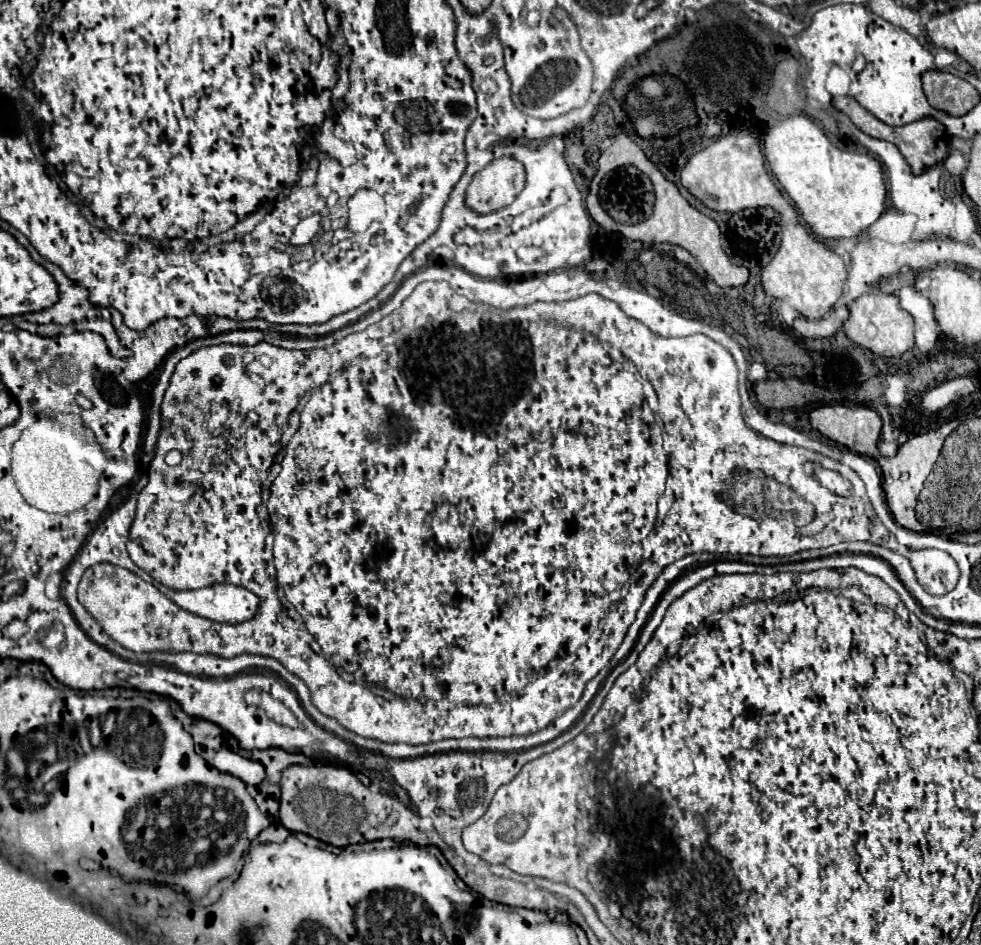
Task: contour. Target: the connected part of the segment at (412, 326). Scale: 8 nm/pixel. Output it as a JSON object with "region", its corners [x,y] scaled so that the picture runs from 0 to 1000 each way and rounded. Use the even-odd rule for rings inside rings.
{"region":[[[434,297],[434,299],[428,299],[428,302],[424,304],[424,308],[420,308],[420,312],[418,312],[418,314],[416,314],[416,316],[414,316],[414,319],[412,319],[400,333],[391,335],[387,342],[380,343],[370,350],[360,352],[333,368],[318,369],[318,371],[296,371],[296,369],[279,367],[279,365],[267,361],[267,363],[263,363],[263,365],[259,365],[259,367],[251,367],[251,365],[218,365],[218,367],[206,367],[206,369],[194,374],[190,380],[186,380],[186,382],[179,386],[179,393],[177,393],[177,397],[175,397],[175,401],[173,401],[173,410],[169,412],[169,418],[167,418],[167,424],[165,424],[165,456],[163,456],[163,465],[161,465],[161,471],[159,471],[159,481],[157,481],[157,486],[155,486],[155,490],[153,490],[153,509],[151,509],[151,513],[149,513],[149,515],[143,520],[143,524],[141,524],[139,547],[137,547],[137,551],[135,551],[135,558],[133,558],[133,570],[130,570],[128,579],[130,579],[133,589],[139,594],[139,598],[145,600],[155,613],[163,615],[165,619],[178,624],[191,624],[203,623],[210,621],[210,619],[214,619],[214,617],[226,617],[226,615],[228,615],[228,617],[239,617],[239,619],[245,619],[245,621],[253,621],[257,628],[261,628],[261,630],[267,634],[265,647],[261,649],[259,655],[249,657],[249,659],[243,659],[243,661],[230,661],[230,659],[220,659],[220,657],[206,655],[206,653],[194,653],[192,647],[181,644],[179,638],[173,636],[171,632],[167,632],[167,628],[163,628],[155,617],[149,617],[149,615],[141,613],[141,608],[135,606],[135,604],[130,604],[130,602],[122,602],[122,600],[118,600],[118,598],[110,598],[110,596],[100,596],[100,598],[94,598],[94,600],[90,600],[90,602],[86,604],[84,615],[82,615],[82,619],[80,619],[80,636],[90,644],[90,649],[102,659],[102,663],[104,663],[116,678],[120,678],[124,685],[128,685],[128,687],[133,687],[133,689],[139,689],[139,691],[143,691],[143,689],[198,689],[198,691],[214,691],[214,693],[224,693],[224,695],[241,695],[241,693],[247,693],[247,691],[261,691],[261,693],[279,695],[279,697],[285,697],[285,702],[287,702],[296,712],[300,712],[302,716],[306,716],[306,719],[314,725],[314,729],[316,729],[316,733],[318,733],[318,744],[320,744],[330,757],[345,761],[353,771],[357,771],[357,774],[361,774],[361,776],[367,776],[369,780],[379,780],[379,782],[385,782],[385,784],[391,784],[391,786],[430,788],[430,786],[440,786],[440,784],[459,782],[459,780],[469,782],[469,780],[516,780],[516,778],[538,778],[538,776],[546,776],[546,774],[559,769],[559,765],[563,765],[563,761],[571,759],[575,752],[579,752],[581,748],[587,746],[587,742],[593,738],[595,725],[597,725],[597,723],[599,723],[599,721],[601,721],[601,719],[603,719],[603,716],[606,716],[606,714],[608,714],[608,712],[610,712],[610,710],[624,697],[624,693],[630,689],[630,685],[632,685],[632,680],[634,680],[634,676],[636,676],[640,663],[644,661],[644,657],[646,657],[646,653],[648,653],[648,647],[650,647],[652,638],[656,636],[656,628],[659,628],[661,621],[669,615],[669,611],[673,608],[673,604],[675,604],[681,596],[687,596],[689,592],[695,592],[697,587],[705,587],[705,585],[722,583],[722,585],[756,585],[756,587],[758,587],[758,585],[765,585],[765,587],[775,587],[775,589],[801,589],[801,587],[809,587],[809,585],[815,585],[815,583],[822,583],[822,581],[846,579],[846,577],[852,577],[852,575],[858,575],[858,572],[887,572],[887,575],[891,575],[891,577],[899,577],[899,579],[905,579],[905,581],[909,581],[909,583],[922,587],[922,589],[930,596],[930,602],[934,604],[934,613],[936,613],[936,617],[938,617],[948,630],[962,630],[962,628],[966,628],[966,625],[970,625],[970,623],[975,621],[977,611],[979,611],[979,604],[977,604],[975,594],[972,594],[964,583],[956,583],[956,581],[930,583],[930,581],[926,581],[926,579],[919,579],[919,577],[913,572],[913,568],[911,568],[909,564],[905,564],[905,560],[903,560],[903,558],[899,556],[899,551],[893,547],[893,541],[891,541],[891,537],[889,537],[889,532],[887,532],[887,528],[885,528],[885,524],[883,524],[883,515],[881,515],[879,507],[877,507],[866,494],[858,492],[858,490],[852,488],[852,486],[846,486],[846,484],[842,484],[842,481],[836,481],[836,479],[832,479],[832,477],[820,475],[820,473],[805,473],[805,471],[791,469],[791,467],[787,467],[787,465],[775,460],[773,456],[769,456],[767,452],[762,452],[762,450],[758,448],[756,437],[754,437],[754,418],[752,418],[752,390],[750,390],[750,382],[746,380],[746,376],[744,376],[734,363],[726,361],[726,359],[720,357],[720,354],[673,357],[673,354],[665,352],[656,342],[652,342],[652,340],[648,340],[648,338],[644,338],[644,335],[638,335],[636,329],[634,329],[626,319],[620,319],[620,316],[616,316],[616,314],[612,314],[612,312],[606,312],[606,310],[603,310],[603,312],[589,314],[589,316],[579,316],[579,319],[546,319],[544,323],[546,323],[544,328],[537,333],[534,333],[526,330],[525,325],[521,325],[520,327],[508,327],[508,325],[499,325],[499,323],[483,321],[483,319],[475,316],[473,312],[467,312],[465,308],[461,308],[461,304],[459,304],[457,299],[453,299],[453,297]],[[432,357],[434,357],[434,365],[436,365],[440,371],[444,371],[444,376],[440,376],[440,378],[457,378],[457,384],[455,384],[455,382],[453,382],[453,384],[440,384],[440,378],[436,378],[436,376],[432,376],[432,380],[424,382],[424,378],[420,376],[420,363],[432,363]],[[260,380],[261,386],[265,386],[265,397],[267,397],[267,401],[271,403],[271,410],[269,410],[269,403],[263,399],[263,396],[252,395],[251,388]],[[306,420],[312,420],[310,433],[306,435],[306,446],[308,446],[308,448],[306,448],[306,454],[305,452],[302,454],[302,458],[300,458],[300,462],[296,465],[296,469],[295,467],[294,469],[290,469],[290,467],[287,467],[287,460],[292,458],[294,441],[296,441],[296,437],[302,433],[302,429],[306,426]],[[254,435],[260,435],[265,439],[263,454],[261,454],[261,452],[254,454],[251,458],[251,467],[249,471],[247,471],[245,475],[241,475],[241,473],[234,469],[234,465],[230,465],[230,454],[239,448],[241,441],[242,449],[246,449]],[[220,465],[228,467],[228,473],[220,473],[220,469],[218,469]],[[173,475],[181,475],[181,477],[186,477],[186,481],[188,481],[188,486],[186,486],[186,490],[183,490],[181,494],[171,494],[171,492],[167,490],[167,481],[169,481]],[[826,490],[836,490],[836,492],[842,494],[842,496],[852,496],[854,501],[858,501],[858,503],[871,513],[871,524],[869,524],[869,526],[854,526],[854,524],[846,522],[846,520],[844,520],[842,515],[838,515],[838,513],[832,509],[832,505],[824,498],[824,492],[826,492]],[[748,496],[777,498],[779,503],[789,505],[791,509],[795,509],[795,511],[807,515],[818,528],[822,528],[822,532],[826,530],[826,534],[830,534],[832,543],[830,543],[830,541],[799,541],[799,543],[795,543],[791,549],[780,549],[777,551],[769,551],[769,549],[765,549],[765,547],[758,547],[758,545],[748,543],[748,541],[734,528],[734,524],[742,522],[740,507],[744,507],[744,501],[746,501]],[[281,604],[283,604],[283,617],[292,623],[292,634],[294,634],[294,636],[290,636],[290,623],[281,617]]]}

